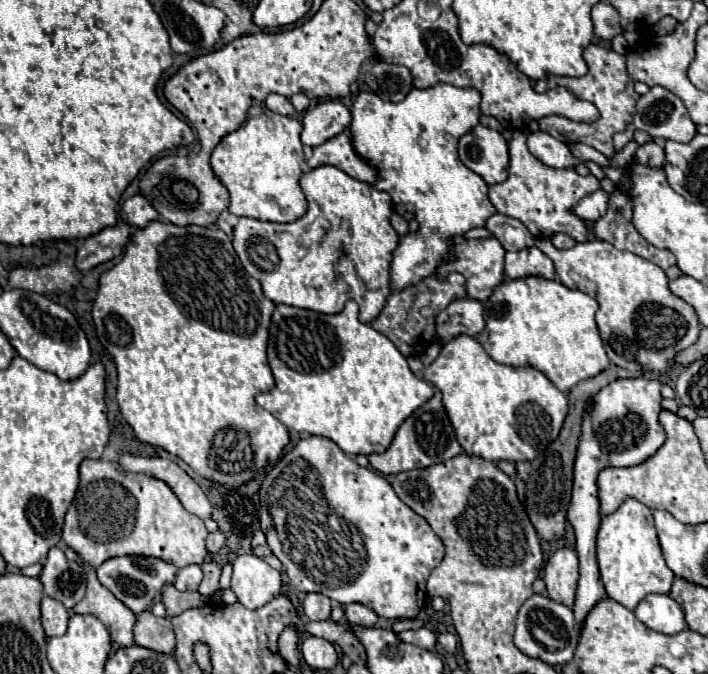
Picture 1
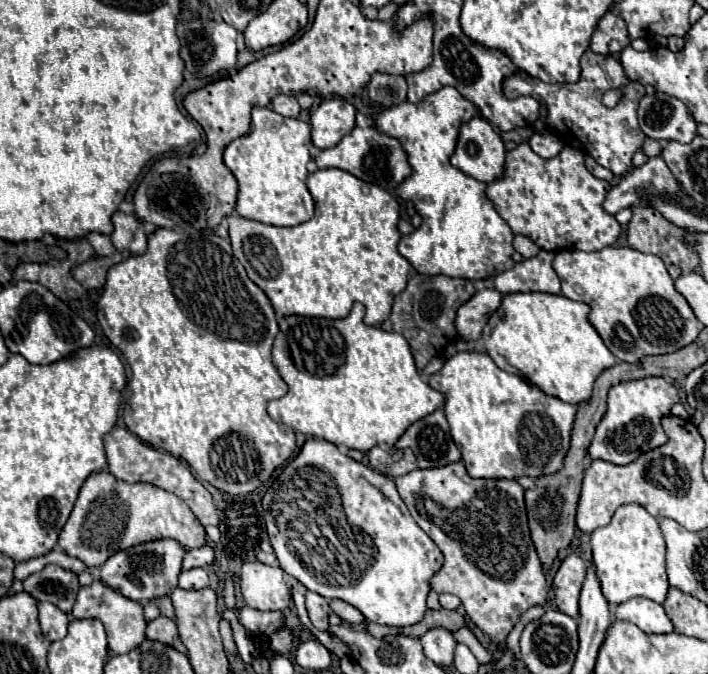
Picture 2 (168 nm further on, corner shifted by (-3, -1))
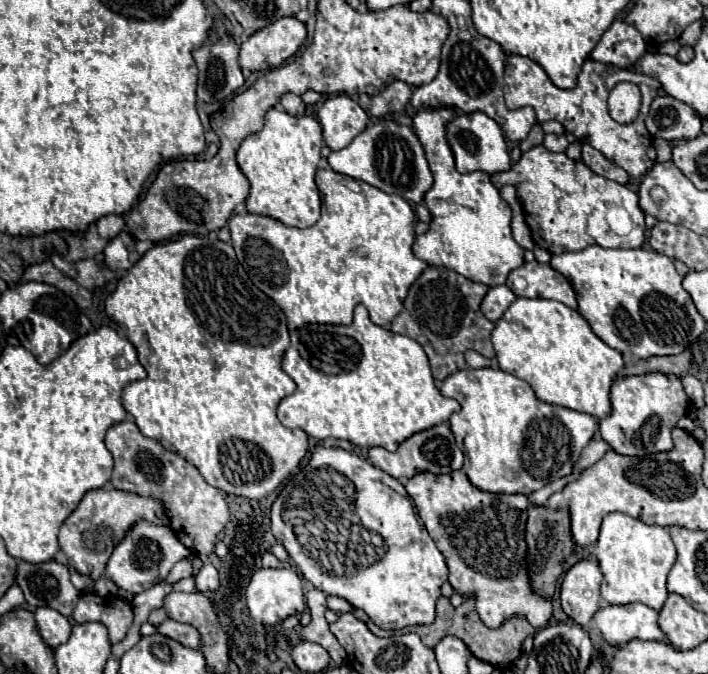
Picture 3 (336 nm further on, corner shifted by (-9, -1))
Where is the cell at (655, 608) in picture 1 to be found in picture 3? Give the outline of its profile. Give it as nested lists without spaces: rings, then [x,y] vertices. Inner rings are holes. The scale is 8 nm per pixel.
[[[643,603],[605,605],[593,615],[593,621],[609,645],[627,645],[633,639],[663,641],[663,631],[657,625],[657,611]]]

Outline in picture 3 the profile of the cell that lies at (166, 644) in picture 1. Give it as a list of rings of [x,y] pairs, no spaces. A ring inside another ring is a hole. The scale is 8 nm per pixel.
[[[167,619],[157,627],[157,631],[171,637],[171,639],[175,639],[175,641],[179,641],[179,643],[183,643],[185,647],[199,649],[199,645],[201,645],[201,635],[193,625],[185,625],[185,623]]]

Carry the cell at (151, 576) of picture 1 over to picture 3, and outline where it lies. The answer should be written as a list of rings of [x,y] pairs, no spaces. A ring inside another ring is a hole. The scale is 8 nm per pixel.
[[[137,521],[123,537],[123,541],[115,547],[109,563],[107,563],[107,571],[105,575],[119,587],[125,589],[133,595],[151,589],[153,585],[157,585],[159,581],[163,581],[167,577],[167,573],[171,571],[171,567],[185,559],[191,551],[187,551],[187,547],[183,547],[183,543],[179,543],[179,539],[175,539],[175,533],[159,523],[151,523],[151,521]]]

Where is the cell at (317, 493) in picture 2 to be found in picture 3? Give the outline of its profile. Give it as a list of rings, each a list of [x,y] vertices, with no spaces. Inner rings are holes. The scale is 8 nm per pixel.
[[[317,447],[313,451],[311,461],[307,463],[307,467],[303,467],[297,475],[293,475],[287,481],[287,485],[279,493],[277,501],[273,503],[273,509],[271,509],[271,529],[273,529],[273,535],[285,545],[285,549],[289,551],[291,559],[295,561],[295,565],[299,567],[299,571],[303,573],[305,579],[309,579],[319,591],[323,591],[327,595],[343,597],[353,607],[363,609],[377,627],[381,627],[381,629],[403,629],[403,627],[409,627],[409,625],[433,623],[433,619],[435,619],[435,603],[441,597],[441,585],[447,581],[447,563],[445,563],[445,557],[435,547],[435,543],[429,537],[425,525],[421,523],[419,515],[415,513],[413,501],[409,499],[405,487],[395,477],[387,475],[383,469],[371,465],[365,457],[359,457],[359,455],[349,453],[349,451],[343,451],[339,447],[329,447],[329,449],[327,447]]]

